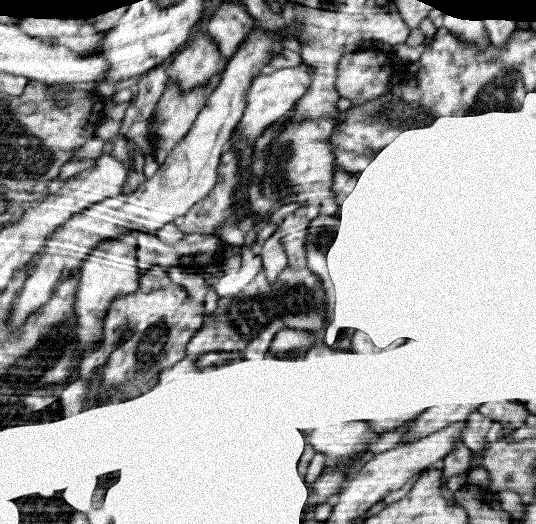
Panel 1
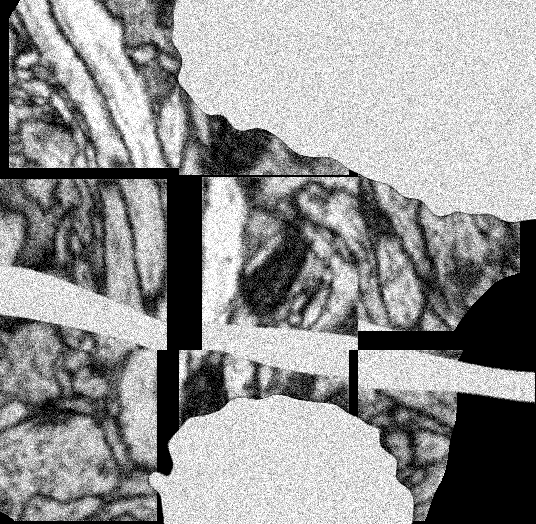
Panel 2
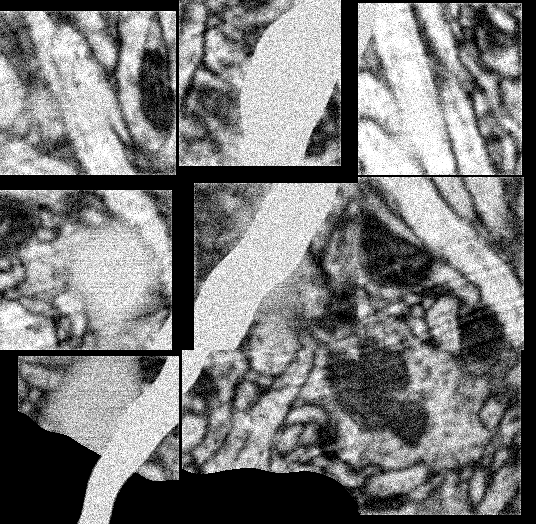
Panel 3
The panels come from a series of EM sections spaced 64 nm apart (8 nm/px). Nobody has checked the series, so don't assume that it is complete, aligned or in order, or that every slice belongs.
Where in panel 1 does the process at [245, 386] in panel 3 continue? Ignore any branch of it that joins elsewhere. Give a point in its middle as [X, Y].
[288, 58]

